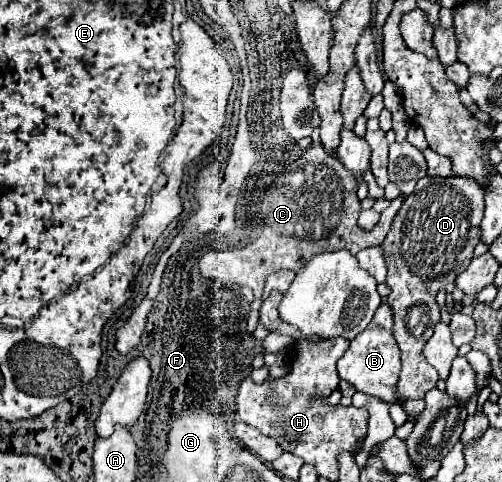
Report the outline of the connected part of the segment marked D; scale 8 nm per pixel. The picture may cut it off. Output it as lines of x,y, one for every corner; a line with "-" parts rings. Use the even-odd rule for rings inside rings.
422,177
422,179
416,183
414,193
404,199
404,203
402,203
398,215
394,217
392,229
390,229
388,237
384,239
384,243
382,243
384,257
386,257
386,265
388,265
388,279
386,279
386,283
388,283
390,289
392,289
392,293
388,295
388,305
394,309
394,337
396,337
396,341
398,341
398,345
400,345
400,351
402,351
402,373
400,373
400,385
398,385
398,389
400,389
400,395
402,395
404,399
424,399
426,391
432,389
432,387
436,387
436,381
438,381
436,369
426,363
424,353
422,353
424,345
428,343
428,339
430,339
432,333
434,333
434,325
440,321
440,307
438,307
438,303
436,303
436,293
438,293
440,289
444,289
448,283
452,283
452,281
470,265
470,261
472,261
472,257
474,257
474,247
476,247
478,241
480,241
480,221
482,221
482,217
484,217
484,191
480,189
480,185
476,185
476,181
464,179
464,177
446,177
444,181
440,181
440,177

